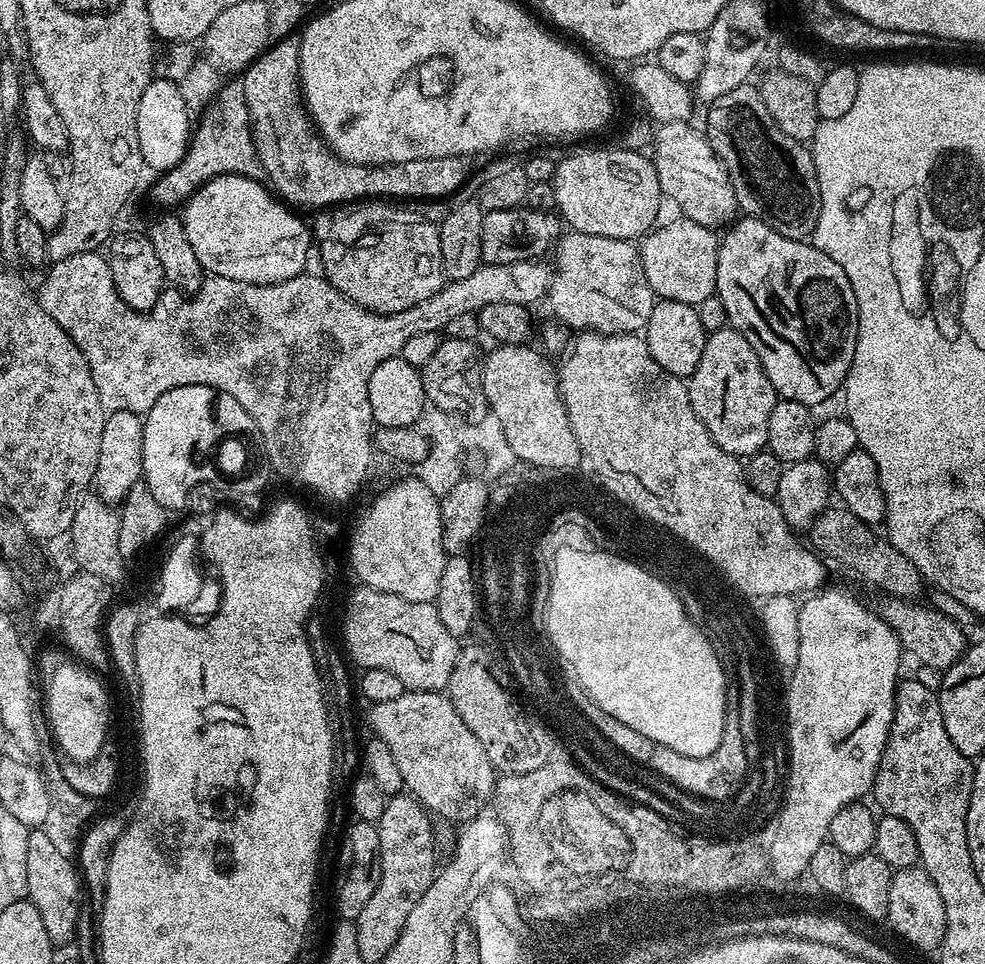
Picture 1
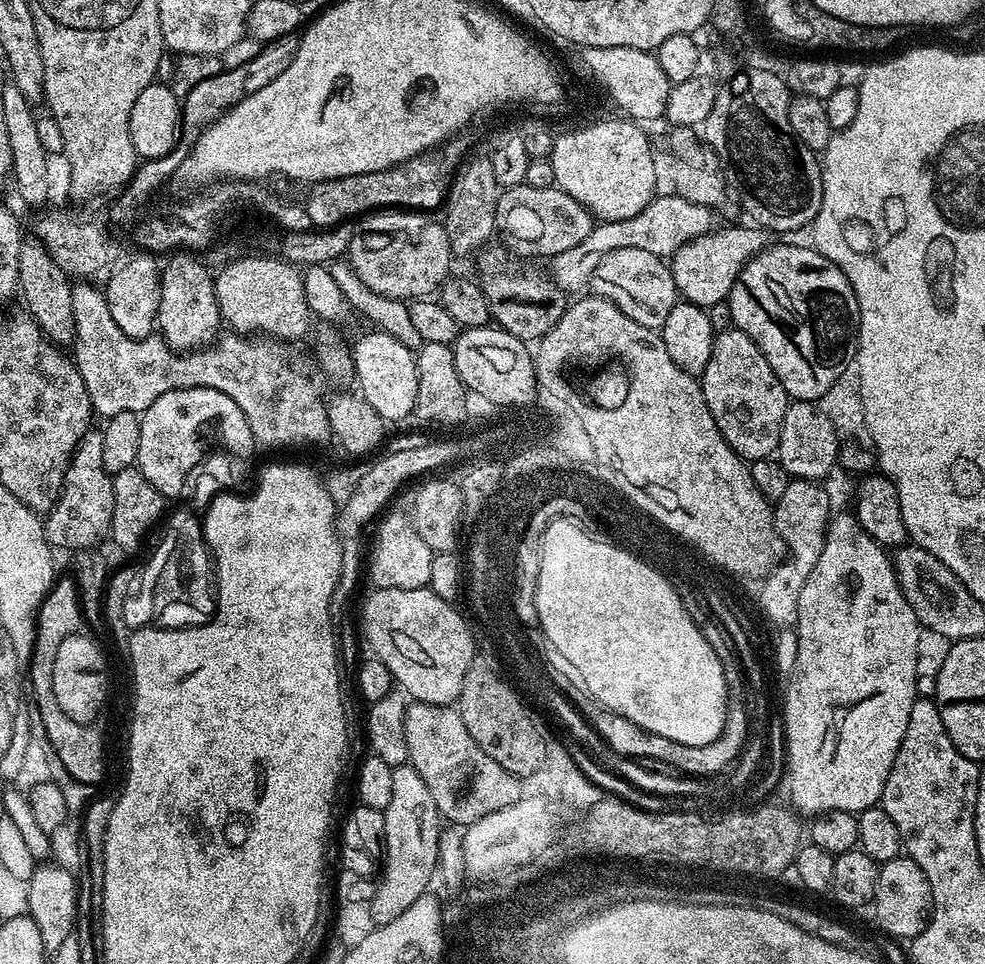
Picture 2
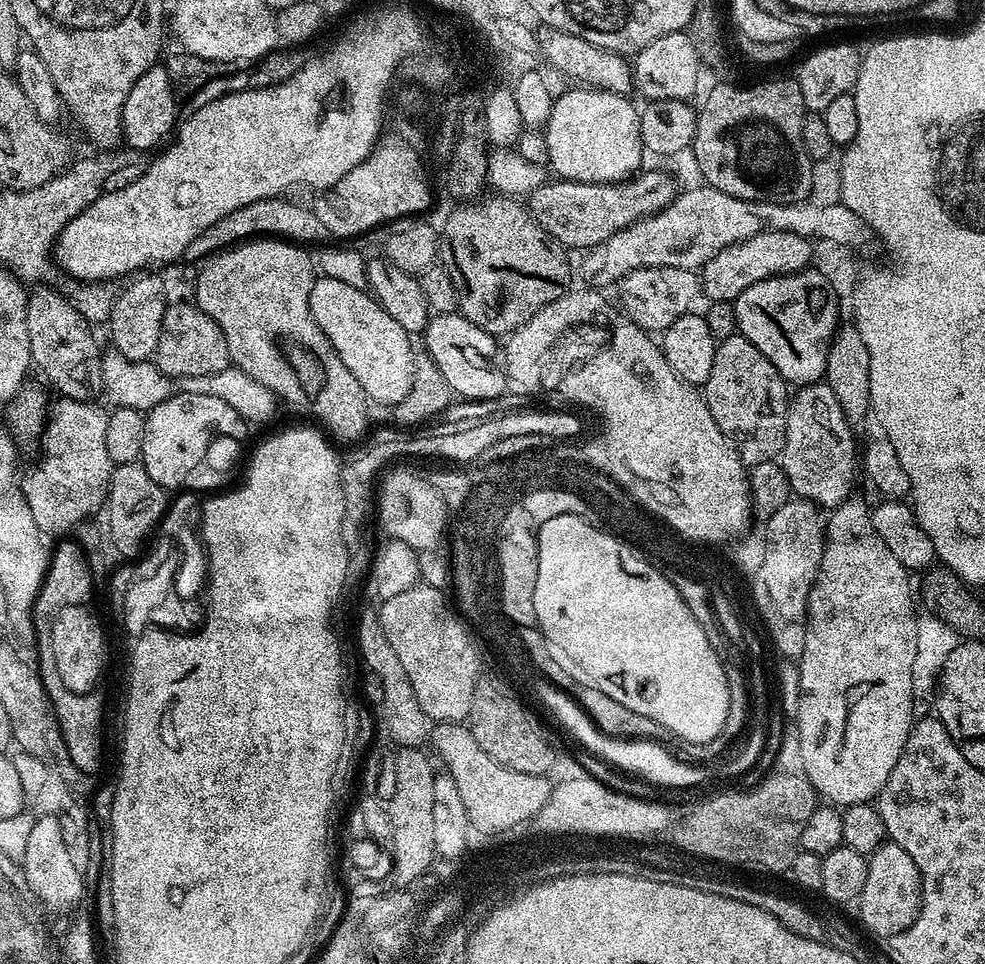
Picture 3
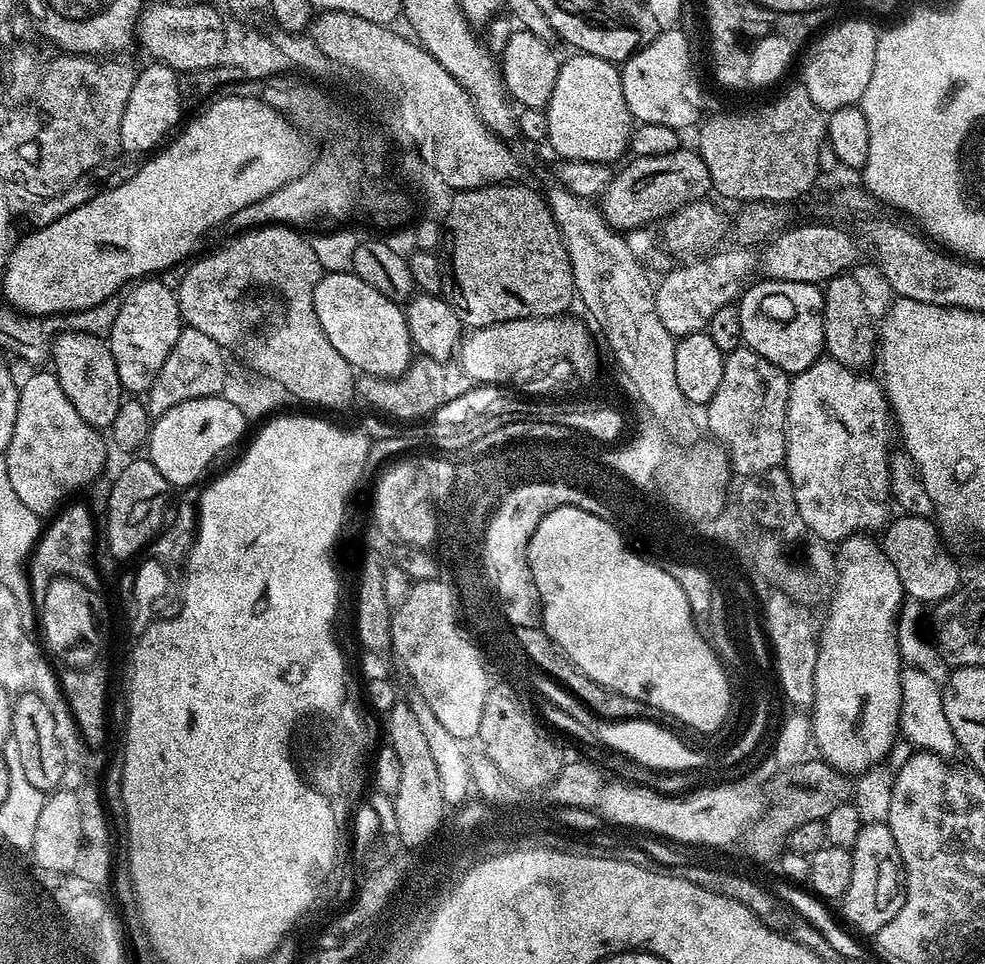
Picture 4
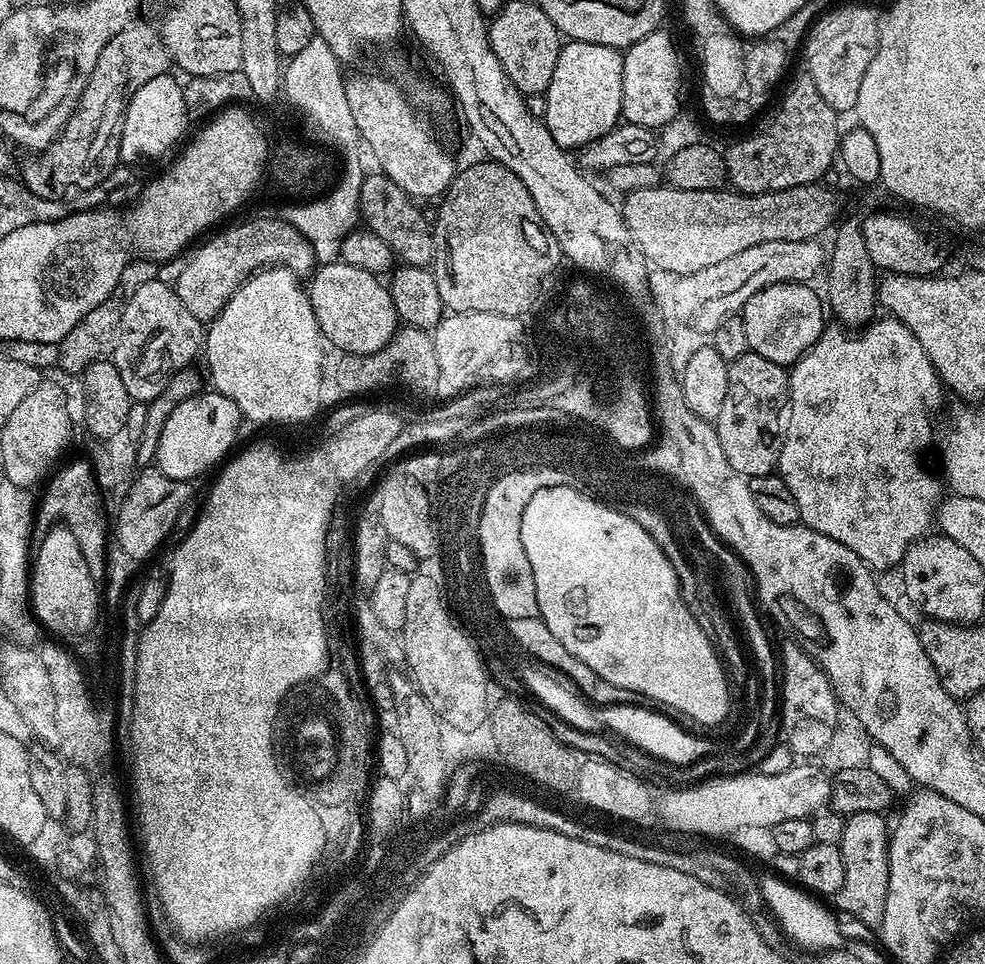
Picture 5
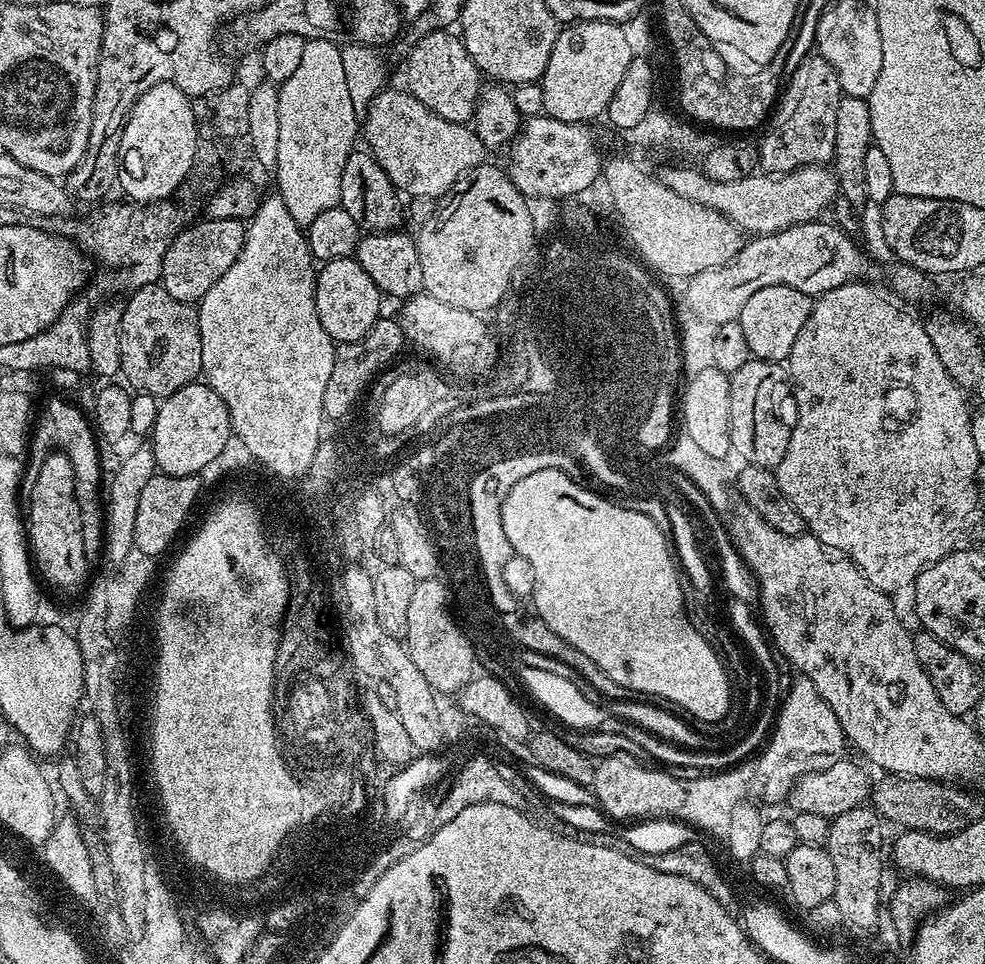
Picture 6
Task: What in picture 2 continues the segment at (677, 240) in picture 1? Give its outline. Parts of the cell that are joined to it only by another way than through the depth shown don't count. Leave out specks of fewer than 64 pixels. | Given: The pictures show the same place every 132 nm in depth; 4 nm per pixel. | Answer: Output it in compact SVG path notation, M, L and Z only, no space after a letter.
M759 226L751 227L717 227L705 236L699 236L686 242L670 258L674 286L677 293L687 303L696 304L707 310L710 306L727 301L734 282L740 277L740 272L747 266L748 261L756 257L763 248L769 247L770 244L770 236L765 229Z

